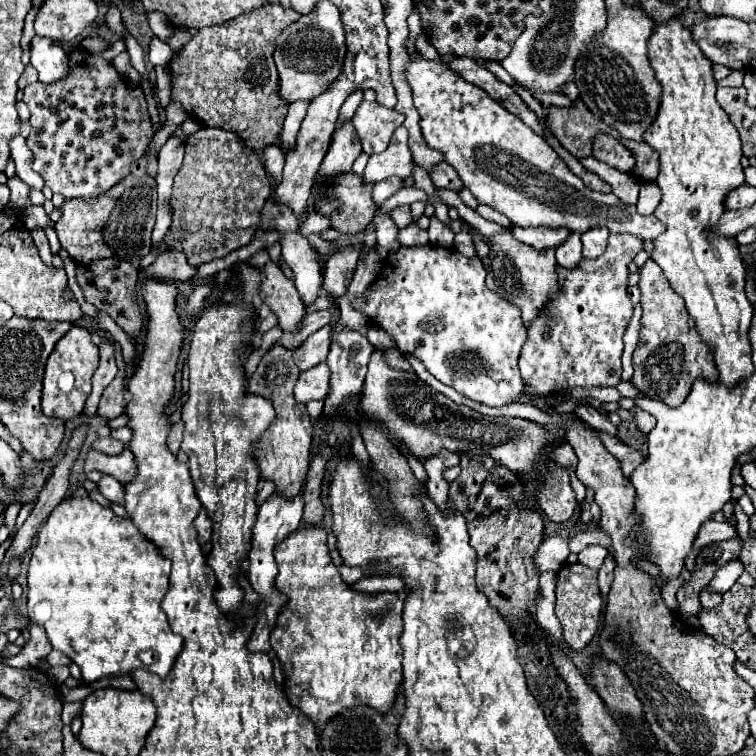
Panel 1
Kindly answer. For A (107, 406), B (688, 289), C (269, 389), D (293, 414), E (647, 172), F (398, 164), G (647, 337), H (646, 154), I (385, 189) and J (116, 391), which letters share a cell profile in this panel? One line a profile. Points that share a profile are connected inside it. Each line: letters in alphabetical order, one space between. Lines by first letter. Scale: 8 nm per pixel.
A J
B
C D
E H
F
G
I

